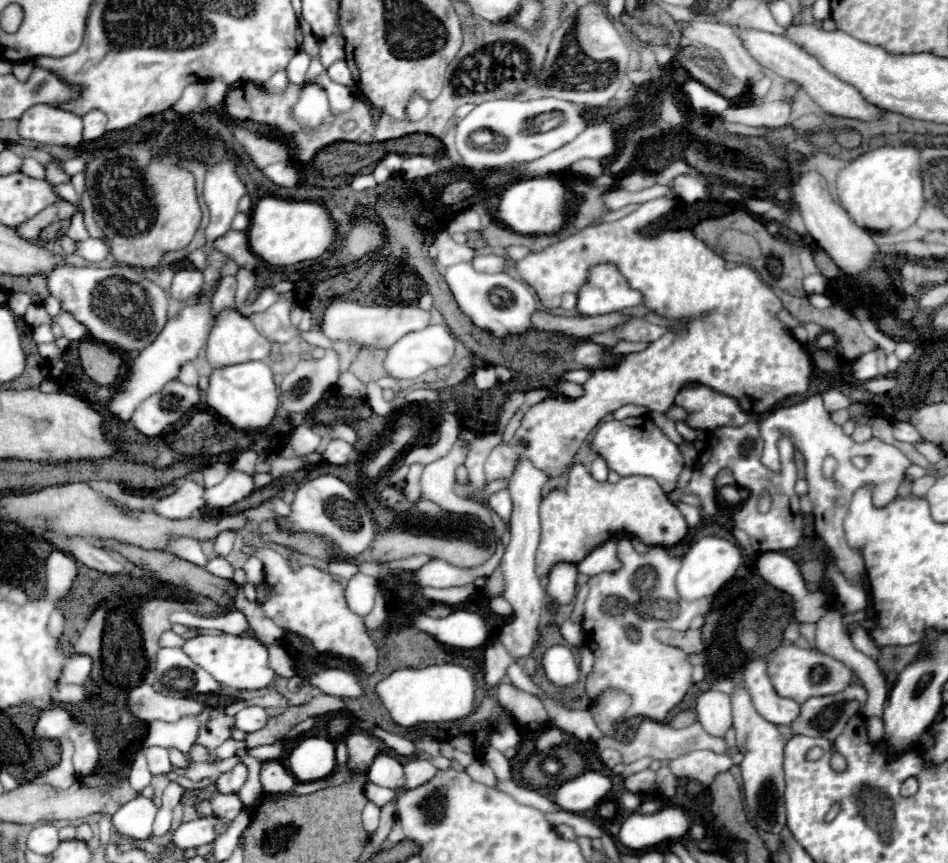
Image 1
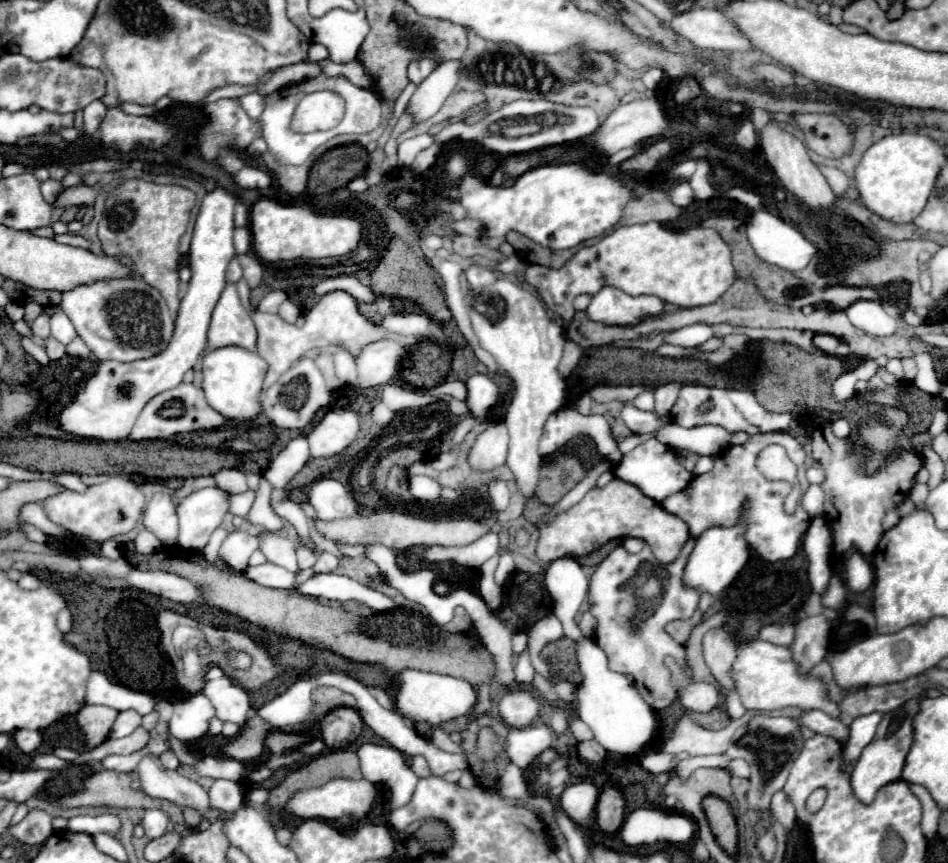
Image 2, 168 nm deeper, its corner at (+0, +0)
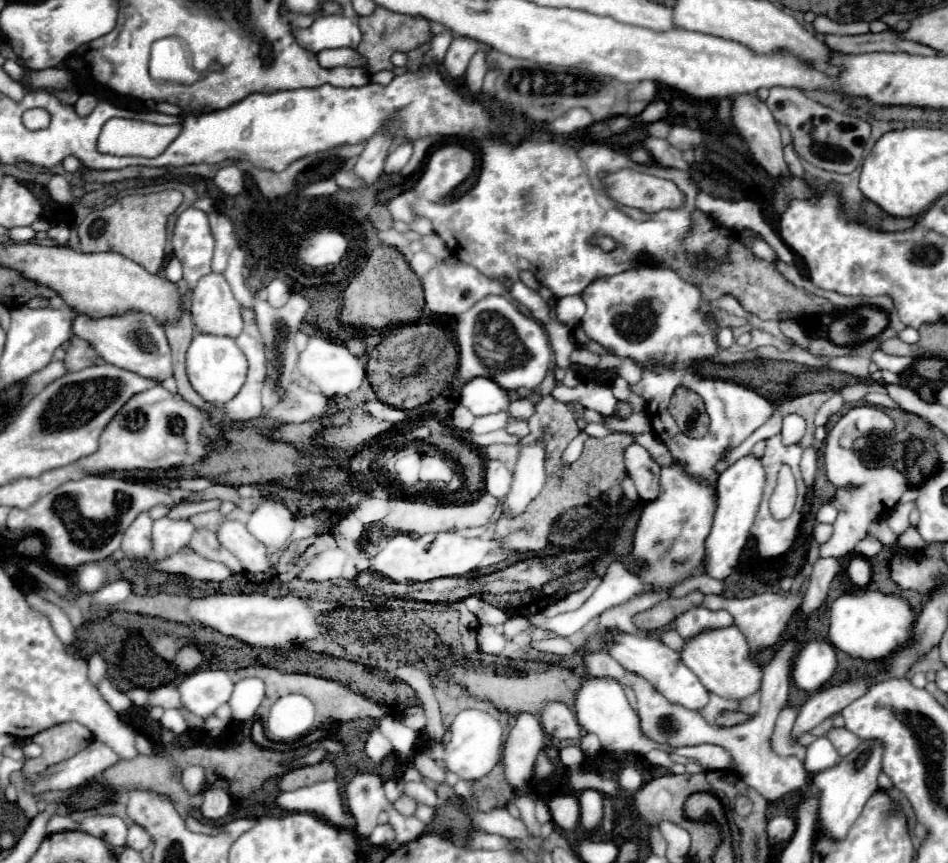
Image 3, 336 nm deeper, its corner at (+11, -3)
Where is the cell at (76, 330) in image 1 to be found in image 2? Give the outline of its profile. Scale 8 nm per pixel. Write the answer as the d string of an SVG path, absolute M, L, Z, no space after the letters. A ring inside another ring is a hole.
M76 336L68 346L66 346L66 352L70 356L76 356L76 358L90 358L90 350L88 346L84 344L84 340L80 336Z

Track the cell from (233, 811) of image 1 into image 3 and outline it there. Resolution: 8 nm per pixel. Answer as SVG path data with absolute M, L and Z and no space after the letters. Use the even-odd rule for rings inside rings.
M335 779L317 783L313 787L303 787L297 791L281 793L277 805L287 811L309 811L325 817L329 823L339 827L355 827L355 817L343 811L341 789Z

